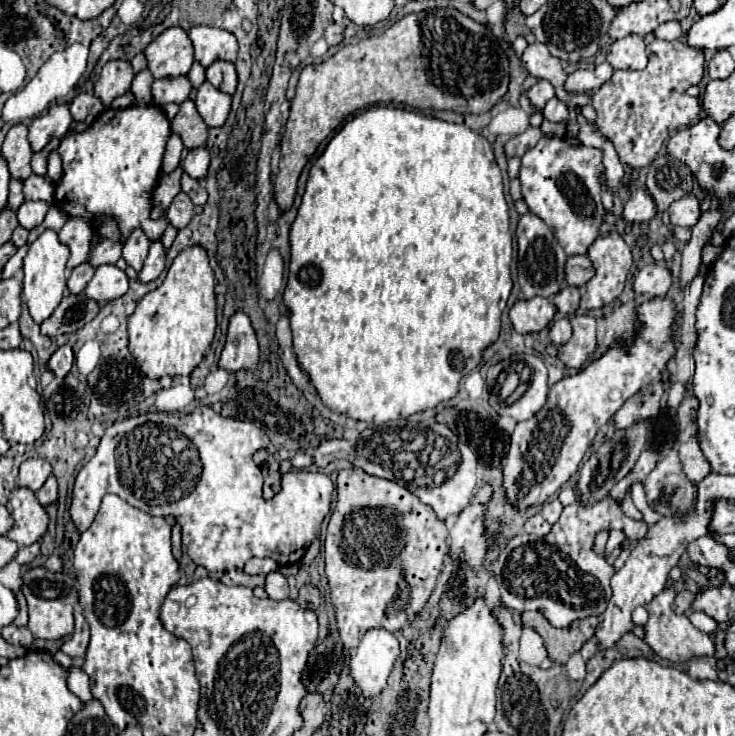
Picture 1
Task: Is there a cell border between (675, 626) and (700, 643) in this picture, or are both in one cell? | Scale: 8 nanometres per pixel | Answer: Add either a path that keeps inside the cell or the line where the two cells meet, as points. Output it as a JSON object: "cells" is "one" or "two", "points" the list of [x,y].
{"cells":"one","points":[[689,629]]}

